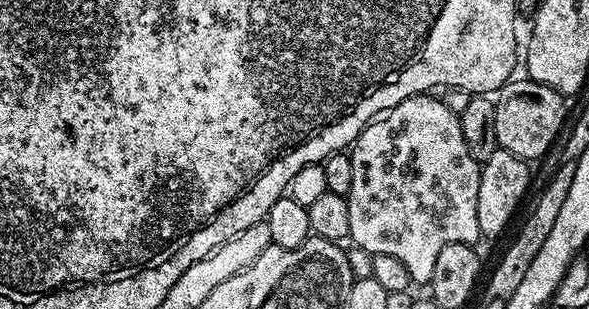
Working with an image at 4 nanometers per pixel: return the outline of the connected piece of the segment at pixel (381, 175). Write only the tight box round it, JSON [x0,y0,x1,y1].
[346,93,481,285]

